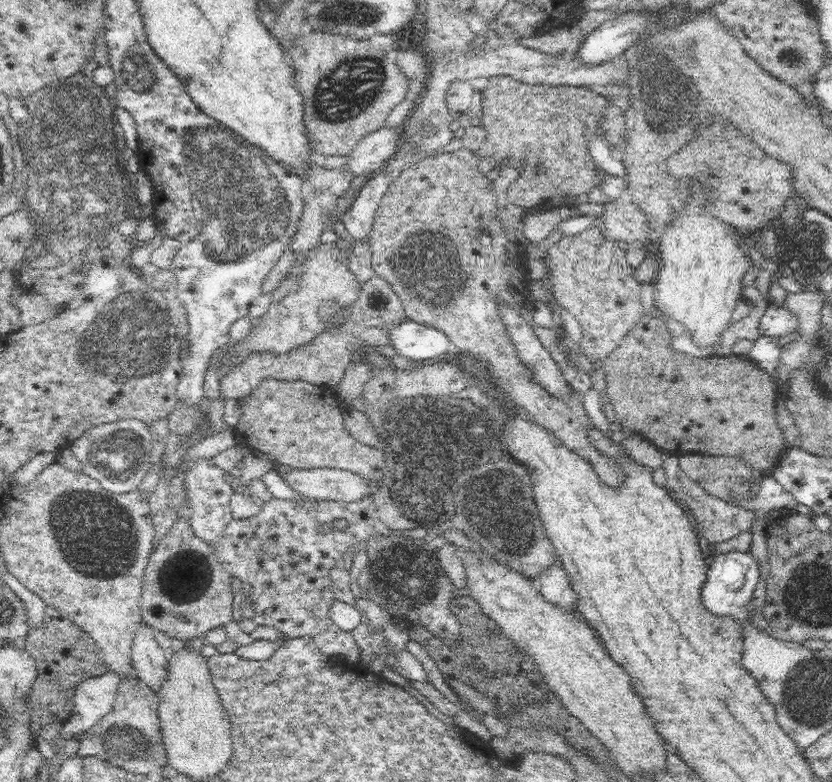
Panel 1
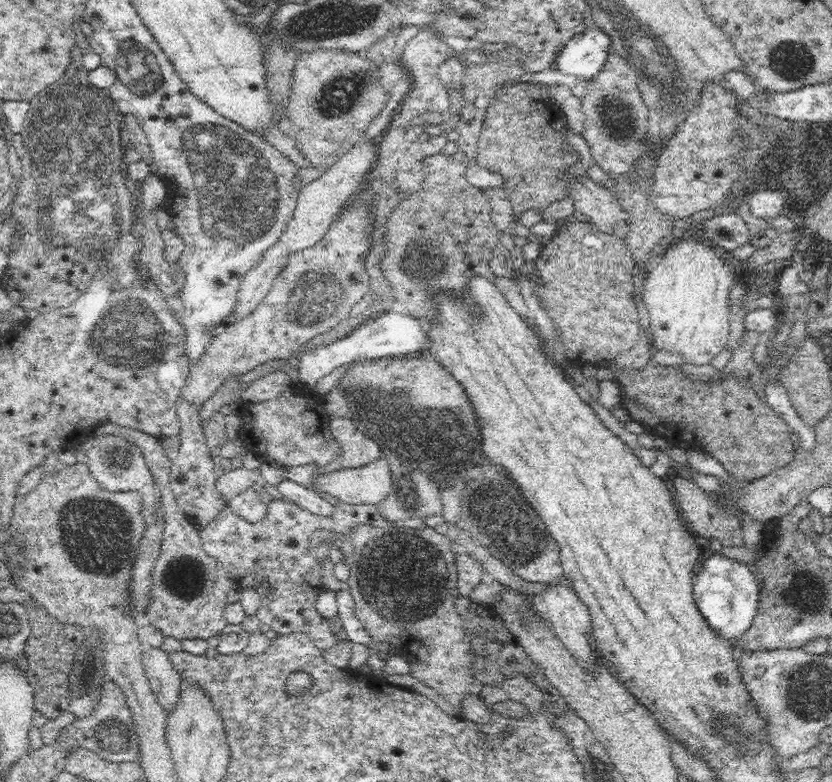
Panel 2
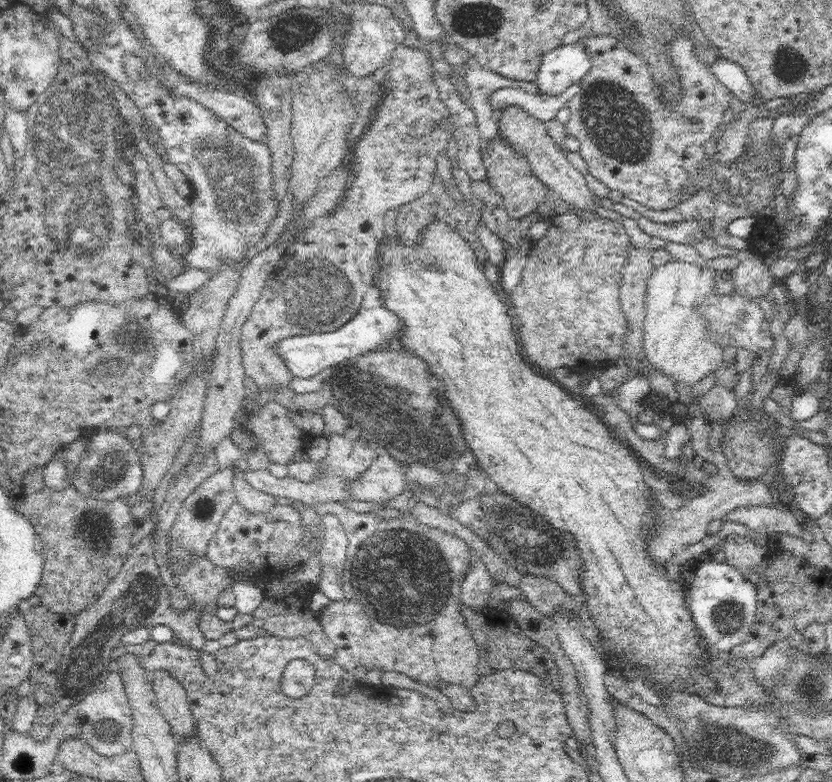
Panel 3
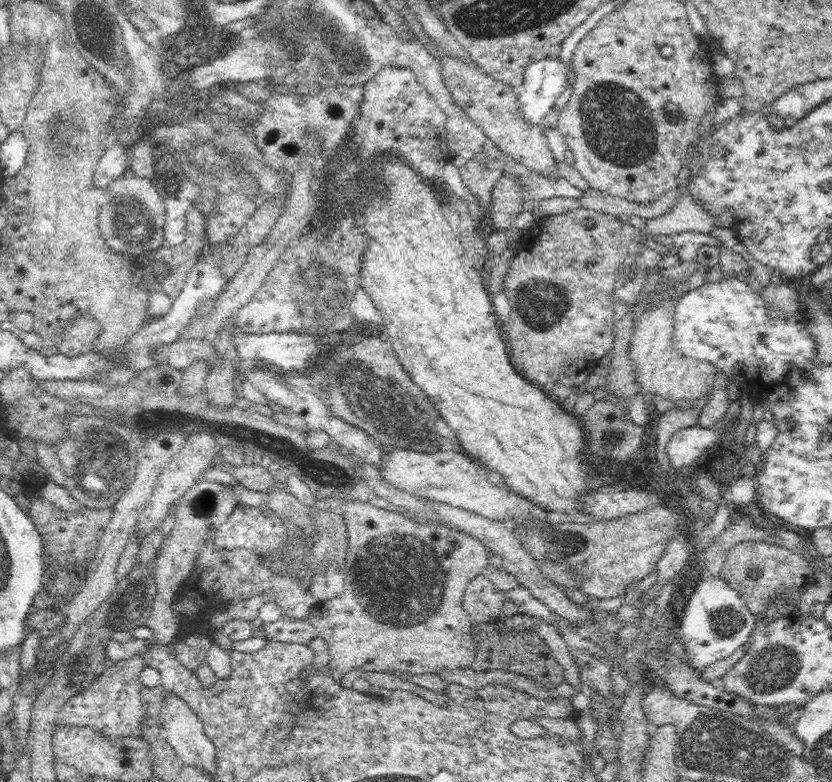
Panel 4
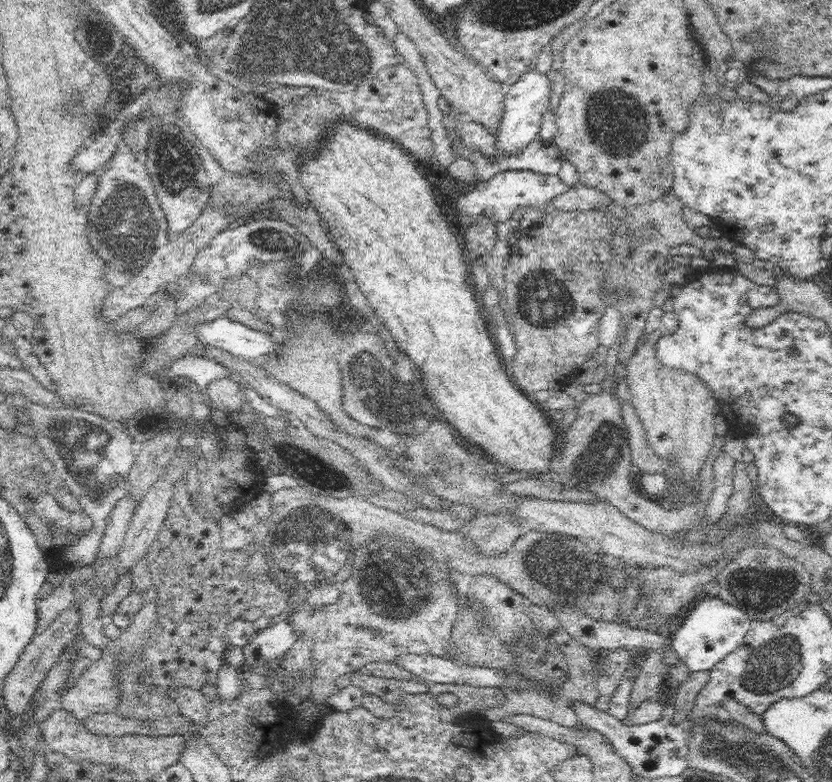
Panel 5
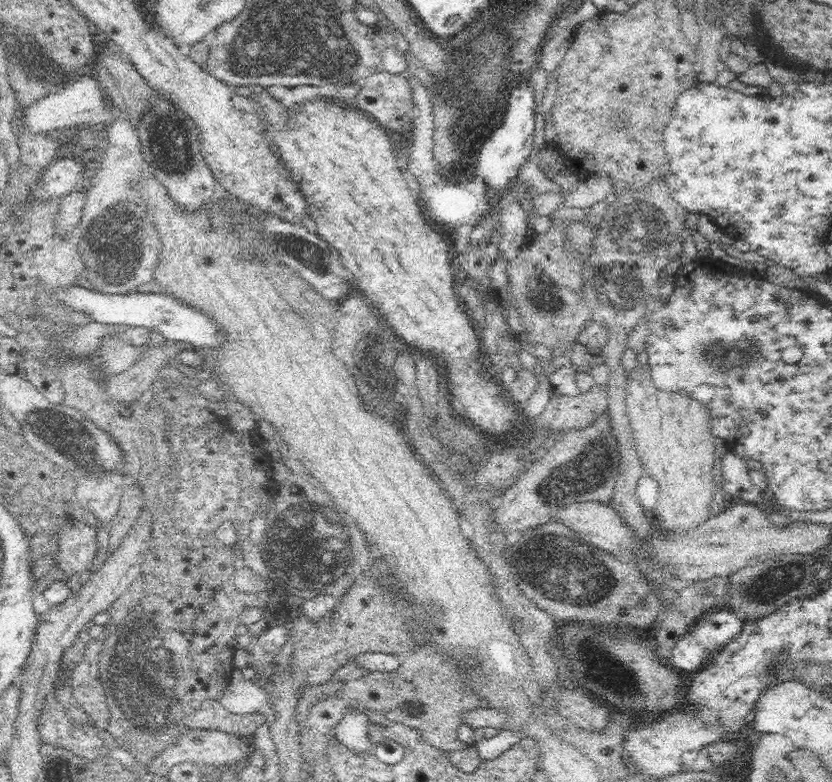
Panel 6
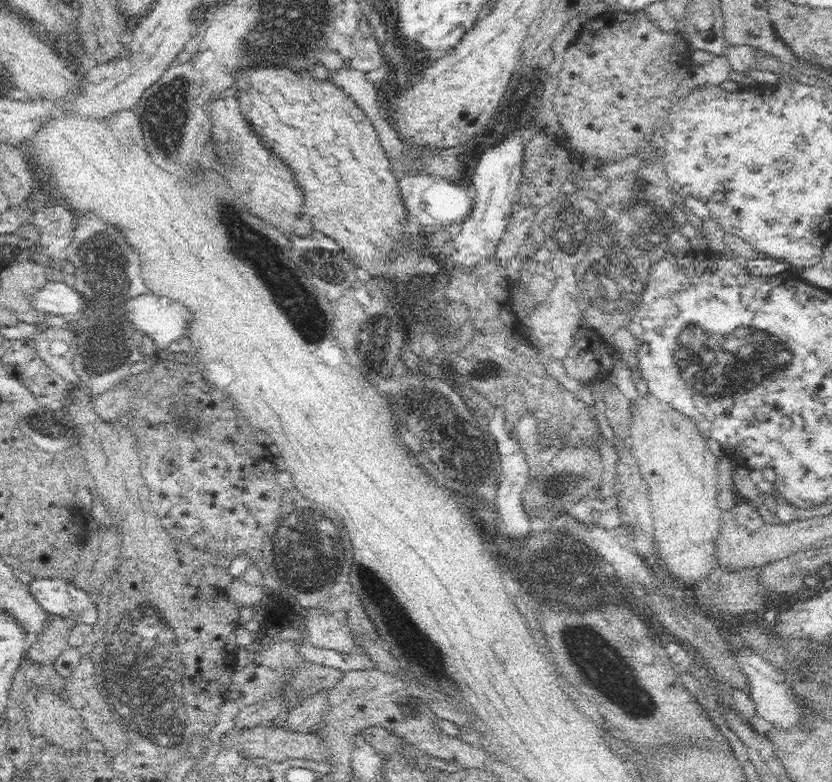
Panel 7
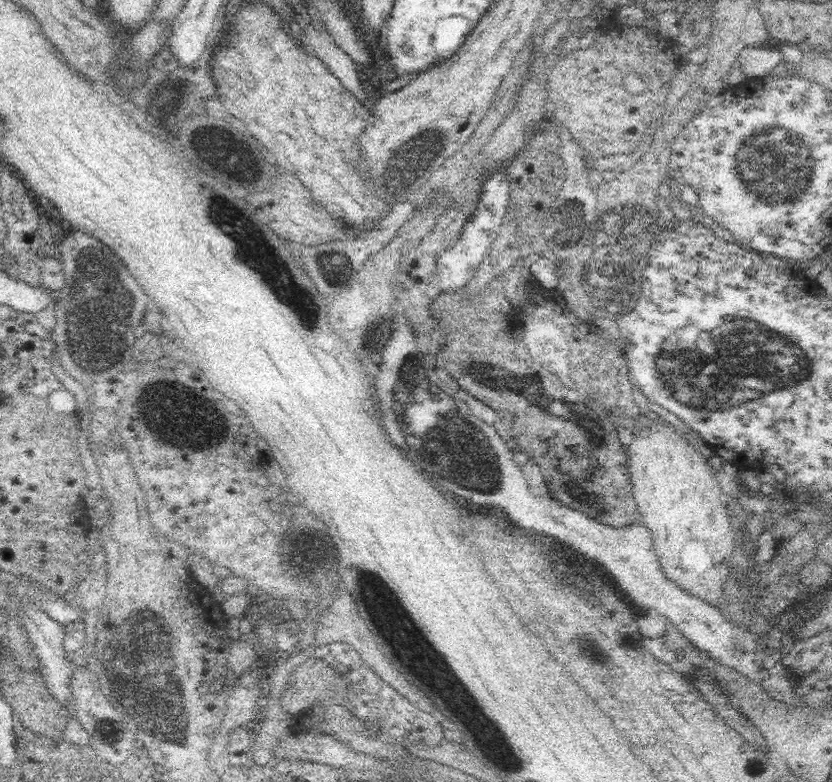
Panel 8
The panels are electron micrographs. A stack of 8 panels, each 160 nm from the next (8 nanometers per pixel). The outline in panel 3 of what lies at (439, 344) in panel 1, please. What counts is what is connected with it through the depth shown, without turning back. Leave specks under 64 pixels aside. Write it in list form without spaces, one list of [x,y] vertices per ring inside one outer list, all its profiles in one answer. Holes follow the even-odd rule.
[[[382,304],[372,309],[360,308],[346,324],[332,328],[330,332],[294,335],[281,340],[276,347],[277,353],[293,376],[310,378],[326,368],[351,362],[358,355],[378,351],[382,346],[399,344],[402,331],[403,322]]]

